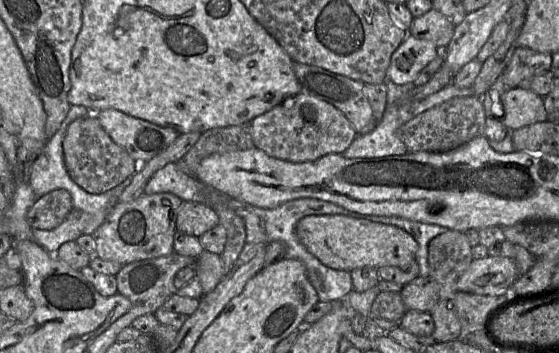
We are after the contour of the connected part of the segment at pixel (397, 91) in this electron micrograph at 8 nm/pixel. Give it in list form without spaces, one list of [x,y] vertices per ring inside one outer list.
[[[386,79],[384,83],[387,87],[387,104],[382,118],[377,122],[376,127],[371,132],[359,134],[355,137],[351,145],[342,153],[344,157],[375,158],[391,155],[404,155],[408,152],[407,147],[398,136],[398,129],[402,125],[418,114],[438,106],[452,98],[474,95],[472,87],[459,88],[453,84],[449,84],[425,99],[413,101],[409,98],[413,85],[398,85],[389,79]]]

